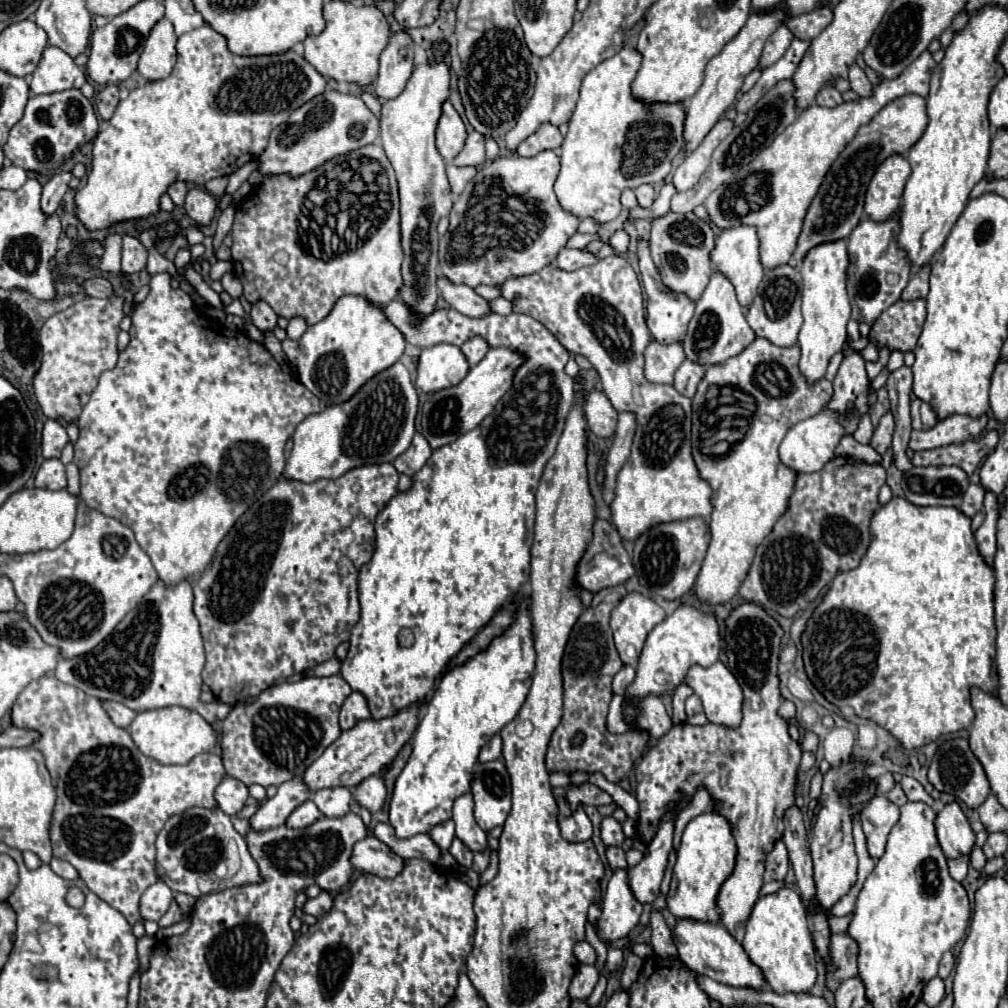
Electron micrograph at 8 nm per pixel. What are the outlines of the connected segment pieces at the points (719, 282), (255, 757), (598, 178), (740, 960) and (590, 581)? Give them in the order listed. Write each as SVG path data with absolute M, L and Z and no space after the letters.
M713 274L709 286L705 288L705 294L697 302L695 316L689 322L687 338L683 342L685 356L703 368L723 364L725 360L741 354L757 336L753 334L751 326L745 320L745 314L735 298L735 290L727 278L721 278L721 274Z
M307 676L299 682L281 682L263 690L253 702L237 704L221 728L221 750L223 750L223 766L227 776L241 780L245 786L261 784L261 786L281 786L283 782L303 776L305 770L331 746L339 734L339 708L343 700L351 694L351 686L341 676L317 678Z
M625 44L621 52L617 52L613 58L593 68L581 84L581 96L569 120L569 132L565 136L561 150L557 152L561 158L561 170L553 186L561 208L565 212L571 212L579 220L593 218L599 224L615 220L621 212L621 202L619 202L621 190L637 188L641 184L661 182L669 174L673 158L681 152L681 130L685 120L685 108L683 104L645 106L639 100L635 100L631 96L631 82L639 66L641 66L641 54L633 46Z
M679 920L679 924L673 930L673 940L679 950L679 960L699 974L705 974L705 976L709 976L721 984L733 986L733 988L761 990L767 984L761 968L749 960L741 942L733 934L729 934L729 930L721 924Z
M597 518L593 524L593 540L589 542L585 554L581 556L579 564L577 564L577 572L575 572L575 586L581 590L589 590L591 594L597 594L603 588L611 588L617 584L623 584L625 580L629 580L635 574L633 564L629 554L623 548L621 536L617 534L617 530L607 522Z

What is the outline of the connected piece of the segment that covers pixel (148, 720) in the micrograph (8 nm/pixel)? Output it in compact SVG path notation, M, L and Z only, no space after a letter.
M179 706L139 712L129 726L129 734L135 746L159 764L187 764L193 756L209 752L217 742L211 724L207 724L199 714L193 714L191 710L181 710Z

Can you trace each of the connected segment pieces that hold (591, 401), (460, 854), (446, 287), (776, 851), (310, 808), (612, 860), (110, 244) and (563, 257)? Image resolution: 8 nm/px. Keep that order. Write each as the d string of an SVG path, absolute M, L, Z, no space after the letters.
M591 390L583 404L587 426L599 438L609 438L617 426L617 412L613 410L609 398L601 390Z
M453 838L451 846L449 846L449 854L457 860L457 864L461 864L465 868L471 868L471 864L473 864L473 852L459 838Z
M439 278L437 282L439 282L437 286L439 286L443 298L451 304L451 308L459 310L461 314L465 314L469 318L485 318L485 316L491 314L489 300L479 296L473 288L453 286L447 278Z
M779 840L775 844L775 848L767 854L765 858L765 874L763 874L763 880L765 882L773 882L773 880L779 880L783 882L785 876L787 876L787 868L789 868L789 856L787 856L787 848L785 844Z
M307 800L305 804L301 804L299 808L295 808L291 812L291 816L287 818L287 826L289 828L305 828L305 826L313 824L317 818L321 818L319 808L315 806L313 800Z
M611 846L607 848L607 862L611 866L611 870L617 870L617 868L627 868L627 860L625 860L625 852L623 848L617 848L617 846Z
M113 234L113 236L107 236L107 246L101 256L101 270L121 272L119 262L121 262L121 236Z
M563 248L557 256L557 266L565 272L573 272L577 268L583 268L583 266L589 266L589 264L595 264L595 262L597 262L597 256L583 252L583 250Z

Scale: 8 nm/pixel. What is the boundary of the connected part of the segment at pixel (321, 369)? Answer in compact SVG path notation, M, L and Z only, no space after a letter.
M343 296L321 322L309 326L299 340L283 340L283 352L289 358L297 380L313 392L323 406L347 402L365 382L395 364L405 350L403 334L361 296Z

